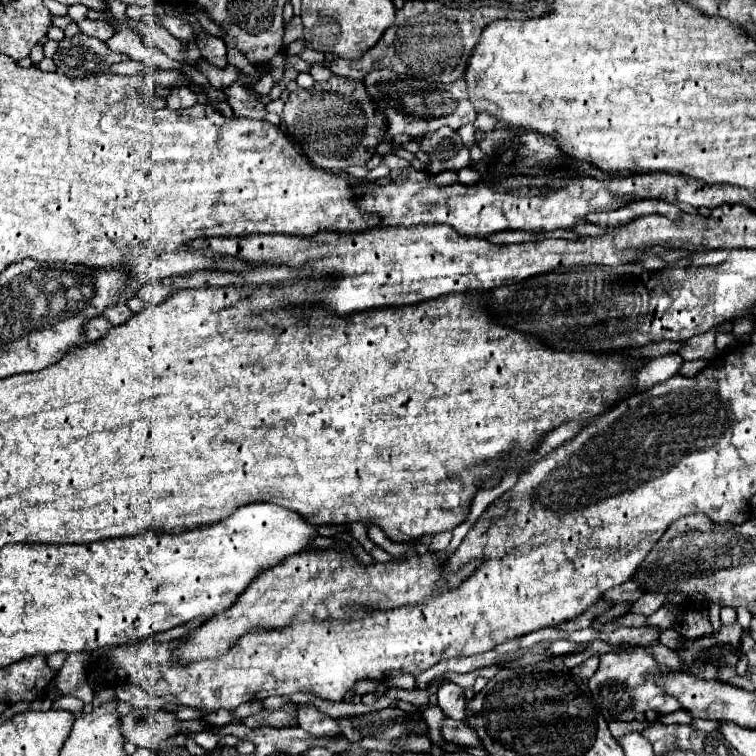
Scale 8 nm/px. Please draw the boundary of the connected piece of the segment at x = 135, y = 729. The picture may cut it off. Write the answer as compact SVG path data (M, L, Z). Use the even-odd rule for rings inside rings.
M132 709L122 717L122 731L126 741L156 749L160 741L180 733L180 719L166 709Z

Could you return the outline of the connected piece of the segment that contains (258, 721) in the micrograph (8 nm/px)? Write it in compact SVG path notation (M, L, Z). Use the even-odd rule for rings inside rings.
M286 705L286 707L277 711L263 709L258 715L248 717L248 727L250 729L262 726L290 727L290 725L296 725L296 723L298 723L296 705Z

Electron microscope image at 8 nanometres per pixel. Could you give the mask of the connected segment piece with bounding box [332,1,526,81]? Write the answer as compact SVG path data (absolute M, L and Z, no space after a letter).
M406 1L404 7L396 13L396 21L390 29L384 31L382 39L368 49L358 59L332 59L332 73L340 77L348 77L360 81L372 69L390 67L398 73L424 77L428 73L452 71L458 65L466 65L466 57L478 43L478 35L482 27L494 19L524 19L526 13L510 11L510 9L494 9L494 7L480 7L480 9L462 9L462 7L448 7L434 1Z

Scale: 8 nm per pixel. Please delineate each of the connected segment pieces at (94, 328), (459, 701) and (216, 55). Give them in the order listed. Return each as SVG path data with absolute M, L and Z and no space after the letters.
M94 317L86 323L86 339L88 341L96 341L96 339L102 339L108 331L112 329L112 325L108 323L106 317Z
M444 683L438 689L438 705L442 711L452 717L452 719L464 719L466 711L466 699L464 699L464 689L454 683Z
M201 32L197 36L196 44L199 47L202 57L209 63L218 68L224 68L227 65L227 49L222 39L212 36L206 32Z

